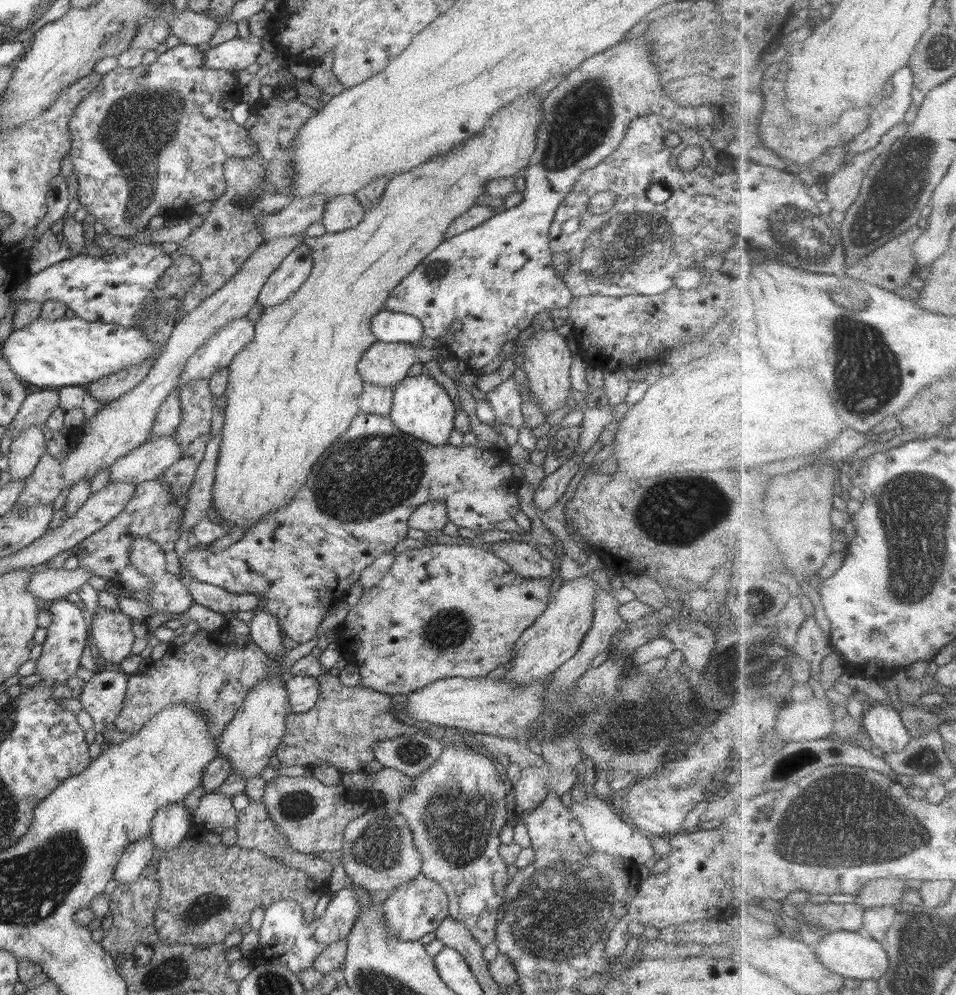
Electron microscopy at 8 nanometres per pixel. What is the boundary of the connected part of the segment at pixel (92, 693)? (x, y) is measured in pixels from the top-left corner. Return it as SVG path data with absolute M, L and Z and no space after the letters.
M108 670L96 672L96 674L88 681L85 682L86 690L81 691L78 698L84 704L86 712L93 718L93 722L98 724L107 724L114 722L120 711L124 697L127 694L127 678L128 674L117 670Z

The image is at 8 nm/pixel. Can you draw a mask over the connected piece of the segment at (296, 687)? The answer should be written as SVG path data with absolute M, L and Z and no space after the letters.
M294 676L285 682L291 710L296 713L308 712L320 696L320 685L316 677Z

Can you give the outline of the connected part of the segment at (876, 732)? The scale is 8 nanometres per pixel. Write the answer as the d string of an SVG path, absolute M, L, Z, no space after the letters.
M871 704L865 715L864 728L872 737L874 746L886 753L903 751L913 739L895 704Z

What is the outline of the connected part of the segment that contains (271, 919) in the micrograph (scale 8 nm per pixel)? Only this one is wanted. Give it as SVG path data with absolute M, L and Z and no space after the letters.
M354 885L335 892L322 918L315 919L311 924L305 922L302 905L299 902L278 901L267 906L262 926L258 930L258 946L250 956L250 961L278 963L297 975L306 968L312 968L317 956L320 956L331 944L344 940L350 935L358 918L359 896L362 893L363 890Z

